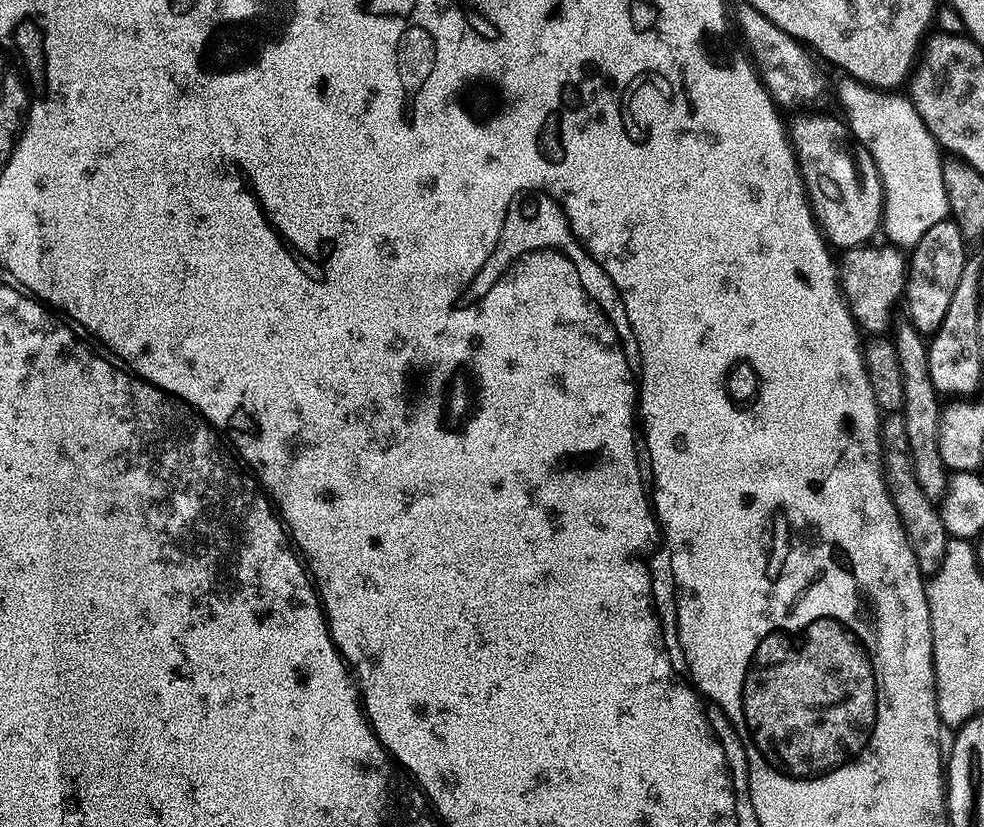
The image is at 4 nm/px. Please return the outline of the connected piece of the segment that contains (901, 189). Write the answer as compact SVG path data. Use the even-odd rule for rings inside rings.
M851 78L843 82L840 104L848 115L844 115L847 126L851 135L860 139L857 140L859 147L873 156L884 183L883 235L888 235L895 247L911 250L938 226L938 222L950 216L941 149L907 95L867 88Z

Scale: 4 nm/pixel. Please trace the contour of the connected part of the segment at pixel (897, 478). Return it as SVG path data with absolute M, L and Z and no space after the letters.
M889 415L883 421L882 431L886 449L886 475L888 488L892 491L892 501L902 518L902 526L914 550L918 570L926 578L934 577L938 574L938 570L942 570L942 562L946 562L946 546L950 539L944 519L940 516L937 501L926 498L926 490L922 490L922 485L918 482L903 415Z

